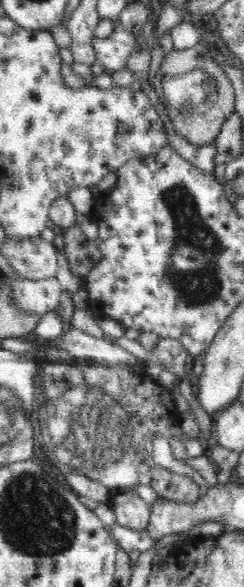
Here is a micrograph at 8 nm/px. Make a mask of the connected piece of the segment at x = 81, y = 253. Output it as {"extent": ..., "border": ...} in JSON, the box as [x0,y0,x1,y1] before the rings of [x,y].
{"extent":[59,224,101,279],"border":[[[75,224],[59,232],[64,237],[64,251],[69,269],[74,276],[84,279],[90,268],[96,266],[101,259],[101,252],[96,246],[95,239],[87,236],[87,232],[82,231]]]}

